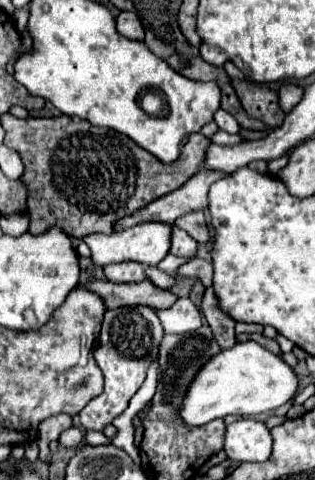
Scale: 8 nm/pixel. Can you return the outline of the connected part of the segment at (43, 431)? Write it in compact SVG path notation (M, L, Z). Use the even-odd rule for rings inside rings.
M53 415L51 419L45 419L39 425L39 437L37 437L37 444L39 447L39 459L46 462L47 456L50 453L49 443L59 439L59 435L71 427L71 417L69 415Z

